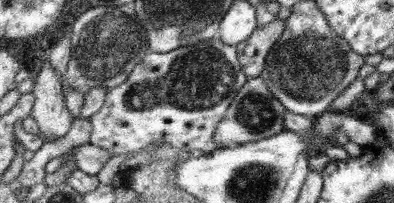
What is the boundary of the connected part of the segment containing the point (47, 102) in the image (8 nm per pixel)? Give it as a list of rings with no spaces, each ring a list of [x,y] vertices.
[[[48,59],[43,61],[42,68],[34,79],[32,93],[35,102],[31,116],[36,120],[38,132],[44,141],[66,135],[76,118],[67,108],[63,82],[64,77],[60,77],[55,66]]]

